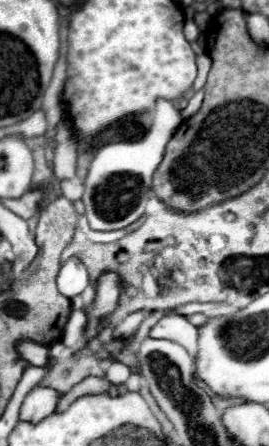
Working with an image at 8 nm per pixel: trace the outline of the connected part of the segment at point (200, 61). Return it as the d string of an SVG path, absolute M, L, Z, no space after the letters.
M199 53L199 55L197 55L197 79L195 79L195 83L193 83L193 91L199 91L199 89L205 85L209 67L211 67L211 59L209 59L209 55Z

